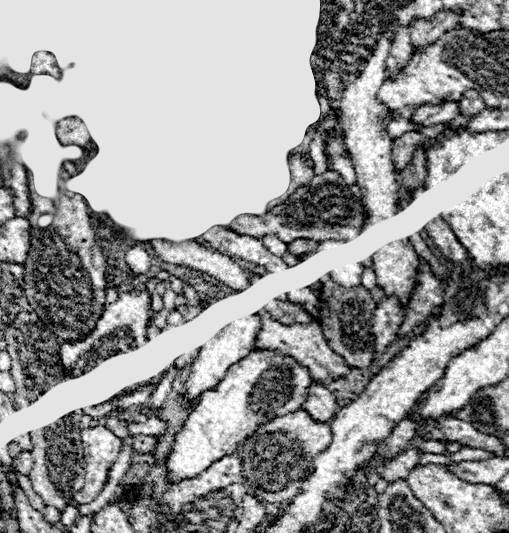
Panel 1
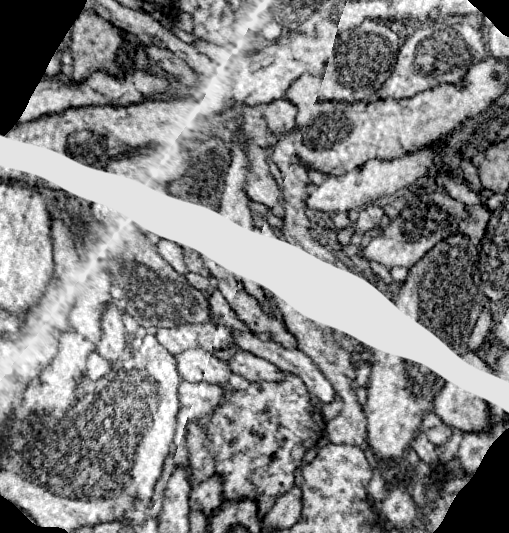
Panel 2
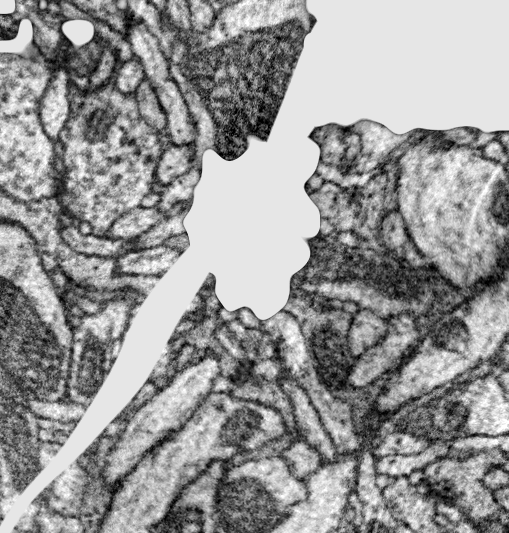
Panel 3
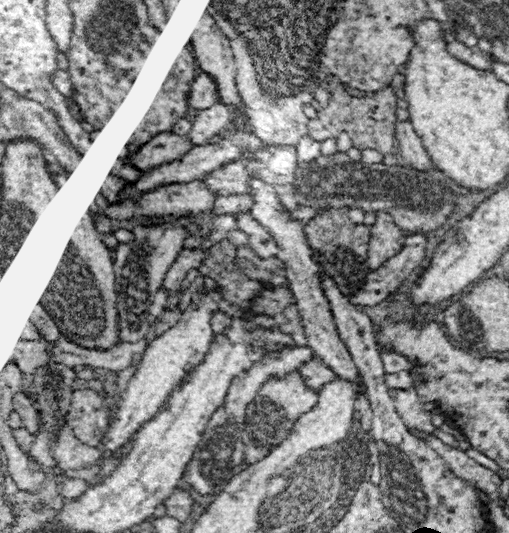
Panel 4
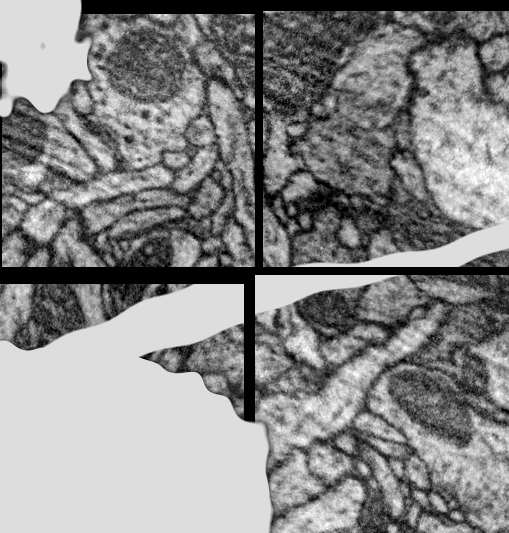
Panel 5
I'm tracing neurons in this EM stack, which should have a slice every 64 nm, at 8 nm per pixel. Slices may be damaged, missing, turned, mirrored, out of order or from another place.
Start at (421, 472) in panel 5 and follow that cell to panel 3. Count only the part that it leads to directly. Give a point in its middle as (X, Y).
(418, 512)

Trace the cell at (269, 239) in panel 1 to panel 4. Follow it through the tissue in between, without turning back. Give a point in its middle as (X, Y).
(226, 205)

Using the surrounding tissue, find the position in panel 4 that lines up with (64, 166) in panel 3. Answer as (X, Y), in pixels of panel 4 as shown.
(73, 70)

